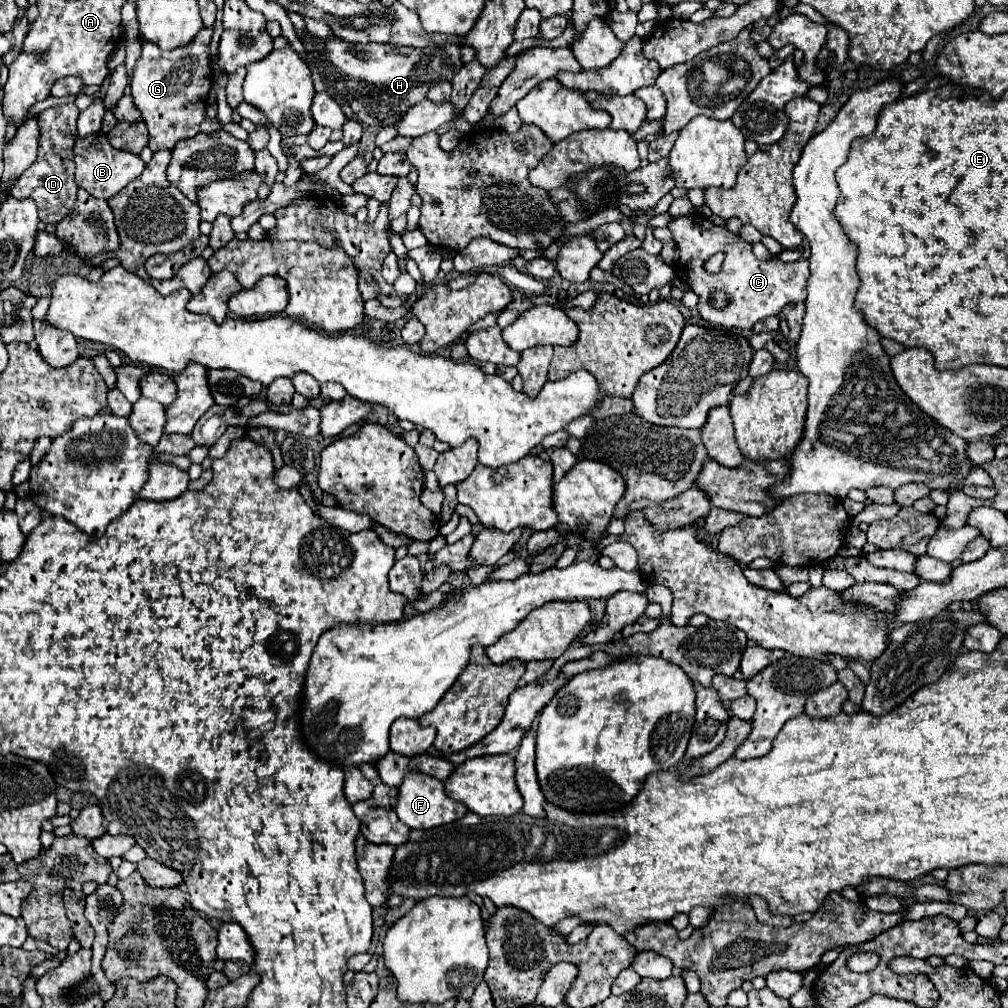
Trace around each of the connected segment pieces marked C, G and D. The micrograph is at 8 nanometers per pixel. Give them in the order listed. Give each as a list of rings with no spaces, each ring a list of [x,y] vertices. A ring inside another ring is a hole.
[[[677,217],[669,223],[669,231],[673,233],[673,239],[679,247],[679,261],[675,265],[677,277],[685,281],[691,287],[691,291],[697,293],[697,311],[707,323],[727,329],[751,329],[757,321],[763,321],[769,315],[779,315],[785,305],[805,301],[805,287],[809,277],[807,259],[783,263],[777,257],[771,257],[767,261],[761,261],[753,255],[751,243],[741,241],[735,233],[727,231],[725,227],[713,225],[705,217]],[[717,251],[725,253],[725,263],[717,275],[709,275],[703,269],[703,263]],[[713,289],[723,289],[731,295],[731,303],[725,309],[715,309],[707,303],[709,293]]]
[[[201,29],[197,37],[173,51],[163,51],[155,43],[143,43],[143,53],[135,65],[131,95],[147,127],[151,127],[151,151],[173,149],[177,141],[195,137],[203,121],[205,101],[211,89],[211,59],[209,43],[213,29]]]
[[[75,103],[49,108],[39,115],[41,139],[37,161],[11,187],[11,195],[15,199],[35,199],[39,207],[39,219],[43,223],[59,223],[75,205],[75,195],[79,189],[73,161],[73,145],[77,141],[77,115],[79,109]]]

